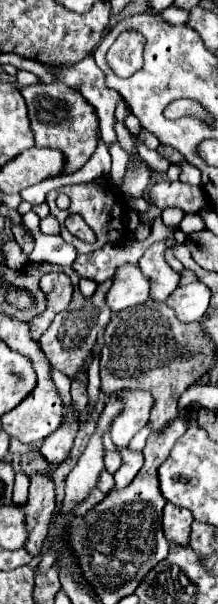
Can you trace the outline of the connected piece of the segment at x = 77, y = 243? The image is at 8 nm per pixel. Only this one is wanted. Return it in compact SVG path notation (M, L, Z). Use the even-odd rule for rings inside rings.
M90 181L90 183L78 183L78 185L64 185L64 187L60 187L60 189L54 189L54 191L50 191L50 193L46 195L46 205L50 207L50 213L52 213L52 215L60 221L60 225L62 225L62 239L64 239L66 243L74 245L78 253L96 251L96 249L100 249L100 247L104 247L104 245L118 245L118 243L124 241L126 235L128 235L124 227L127 207L123 204L122 197L118 197L118 193L114 191L114 189L110 189L110 187L100 187L100 185L96 185L94 181ZM60 193L66 193L66 195L70 197L70 201L72 201L70 209L66 209L66 211L62 211L62 209L56 207L56 197L58 197ZM72 213L78 213L78 215L86 221L86 225L96 233L98 241L96 241L94 245L78 239L76 235L72 235L72 233L64 227L66 217L72 215Z

